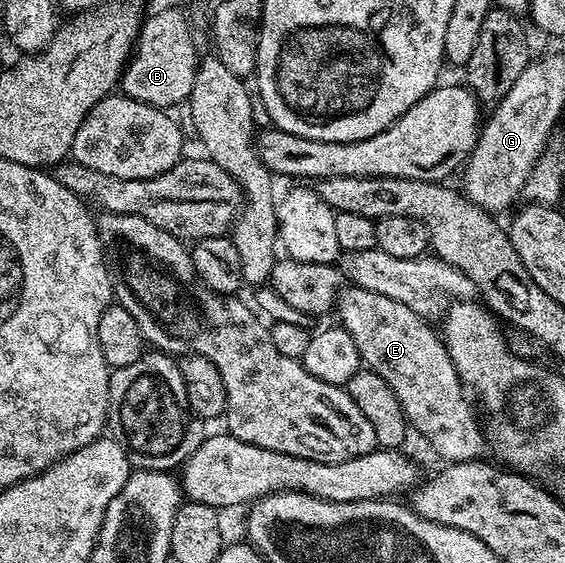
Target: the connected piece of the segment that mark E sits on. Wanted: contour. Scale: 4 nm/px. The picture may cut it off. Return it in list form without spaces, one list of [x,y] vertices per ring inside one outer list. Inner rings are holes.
[[[345,287],[338,293],[335,317],[341,320],[338,321],[340,328],[346,329],[351,339],[355,339],[355,347],[359,347],[364,368],[379,375],[387,387],[395,391],[395,399],[399,399],[403,407],[410,430],[414,434],[418,433],[442,457],[442,462],[479,461],[486,456],[487,438],[478,410],[455,371],[455,363],[451,363],[445,342],[441,340],[438,330],[429,326],[432,324],[426,318],[395,299],[387,299],[387,295],[356,287]]]

